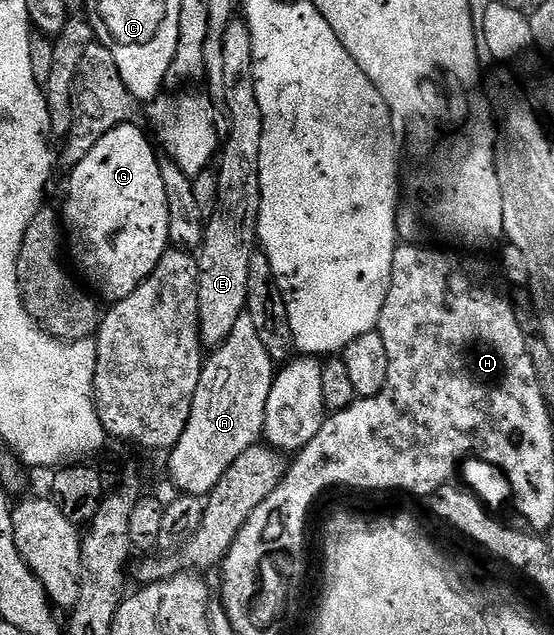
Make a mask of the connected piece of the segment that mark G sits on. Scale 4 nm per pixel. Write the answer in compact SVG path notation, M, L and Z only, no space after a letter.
M132 121L120 123L118 127L112 127L100 141L91 149L91 153L87 153L87 157L83 157L83 161L79 161L79 165L75 165L68 172L69 175L69 192L65 195L65 215L63 211L63 227L73 240L68 240L67 247L73 250L73 259L77 262L77 267L81 270L81 275L90 283L88 286L92 288L98 296L109 299L108 301L116 301L127 297L131 293L135 293L135 289L139 289L139 285L150 273L155 269L155 265L165 256L167 248L170 246L169 241L169 214L167 213L167 189L163 189L163 173L161 172L162 160L157 159L157 155L153 152L153 147L149 144L149 139L136 127Z

